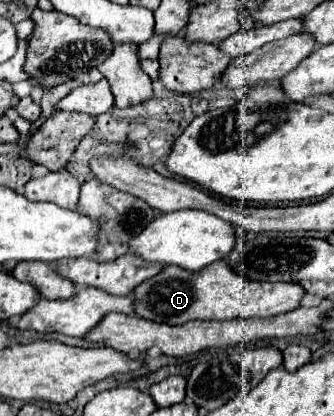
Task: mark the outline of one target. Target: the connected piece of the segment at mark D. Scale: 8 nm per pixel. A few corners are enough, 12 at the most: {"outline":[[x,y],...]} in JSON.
{"outline":[[222,260],[166,266],[138,286],[140,318],[278,316],[300,284],[252,282]]}

